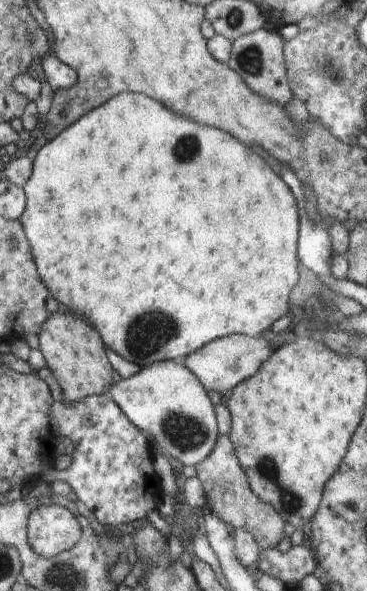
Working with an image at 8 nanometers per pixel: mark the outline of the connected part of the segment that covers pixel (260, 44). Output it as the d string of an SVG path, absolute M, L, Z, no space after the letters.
M265 28L241 35L231 42L230 57L226 64L237 73L250 91L259 95L263 100L274 102L283 109L294 97L286 77L284 41L285 39L277 30L266 30Z

